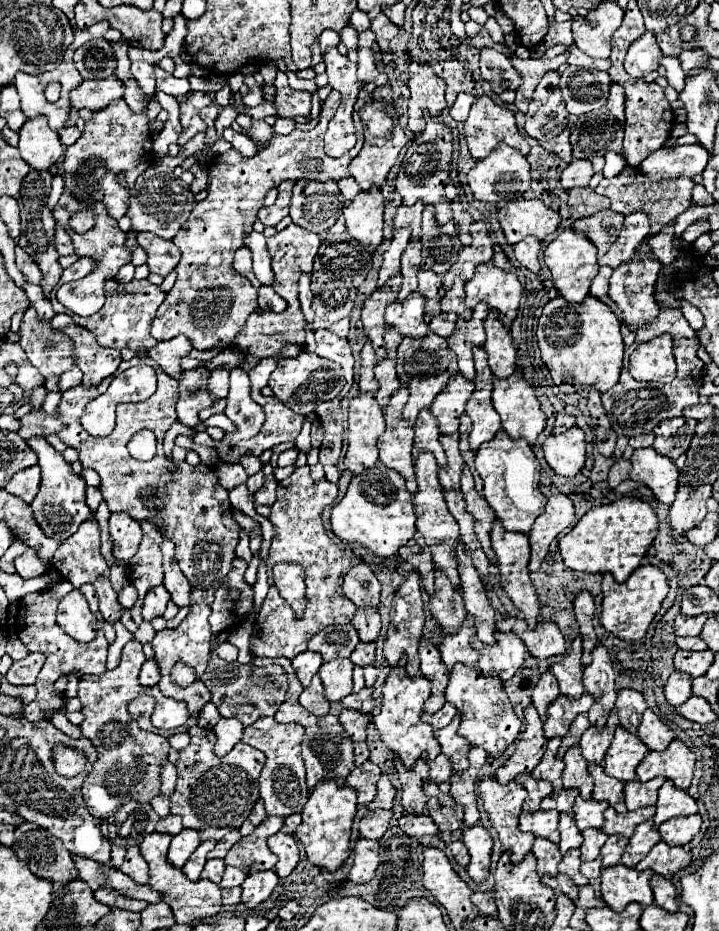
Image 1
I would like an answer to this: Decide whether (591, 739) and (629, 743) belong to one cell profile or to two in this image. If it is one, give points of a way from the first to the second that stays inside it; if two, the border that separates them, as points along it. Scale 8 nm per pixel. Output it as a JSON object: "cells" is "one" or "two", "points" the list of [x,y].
{"cells":"two","points":[[601,765],[601,763],[603,763],[604,761],[606,752],[608,751],[610,744],[612,743],[614,732],[616,731],[616,728],[619,725]]}

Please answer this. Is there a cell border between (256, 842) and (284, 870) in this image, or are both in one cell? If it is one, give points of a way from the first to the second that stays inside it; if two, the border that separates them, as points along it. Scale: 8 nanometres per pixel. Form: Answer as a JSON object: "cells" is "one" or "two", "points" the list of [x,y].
{"cells":"two","points":[[274,870],[276,864],[278,863],[278,857],[270,850],[267,841],[269,840],[270,836],[273,836],[274,834],[281,832]]}

